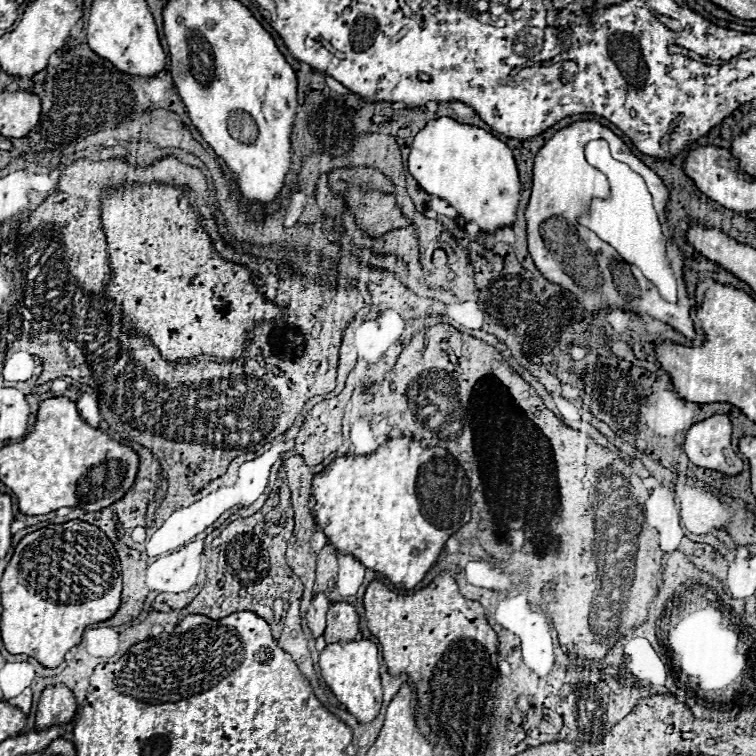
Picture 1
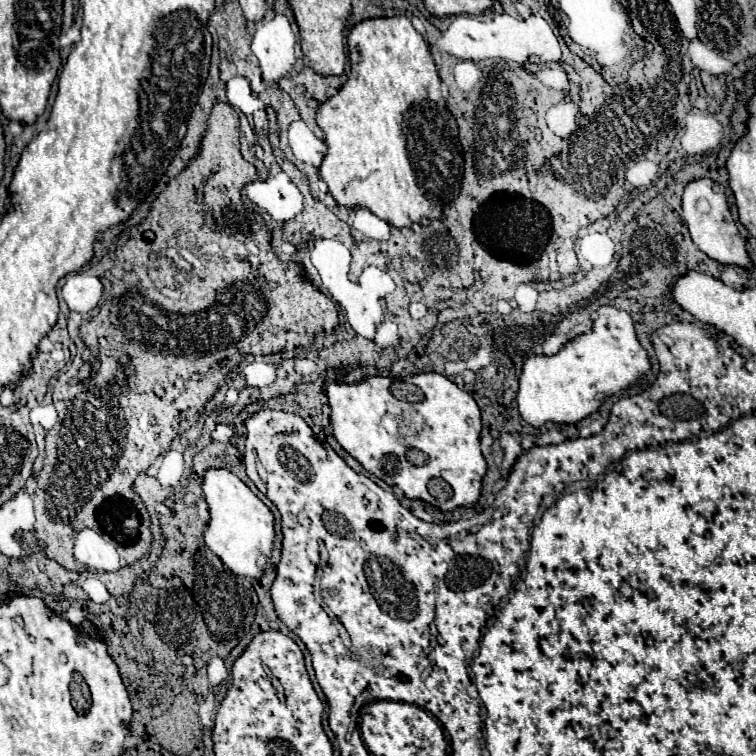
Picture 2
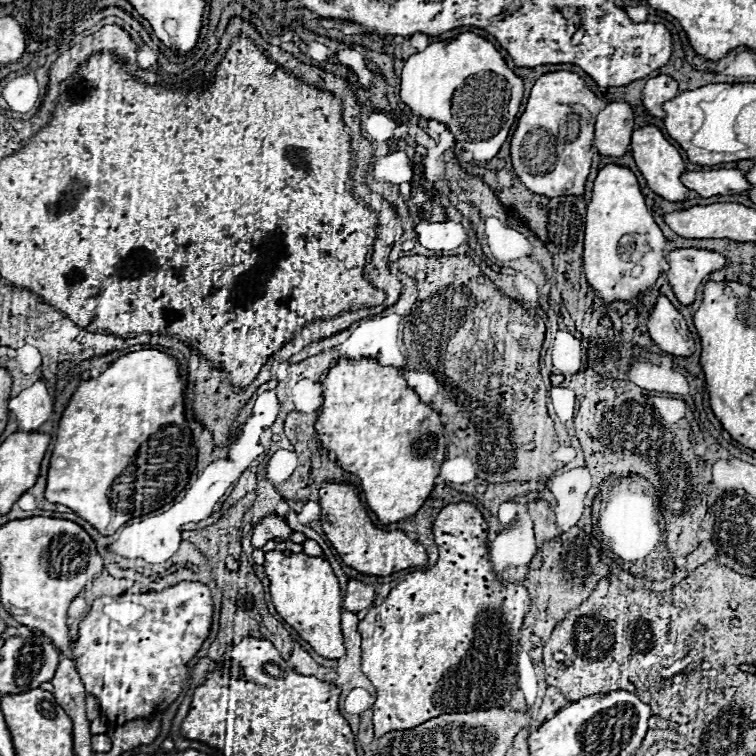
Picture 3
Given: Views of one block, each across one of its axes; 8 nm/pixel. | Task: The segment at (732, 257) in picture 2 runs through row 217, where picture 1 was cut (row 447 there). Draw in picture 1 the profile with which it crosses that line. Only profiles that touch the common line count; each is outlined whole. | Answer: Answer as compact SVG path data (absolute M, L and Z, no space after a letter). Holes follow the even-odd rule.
M714 414L692 424L686 432L682 448L696 466L736 476L744 470L744 464L732 450L730 432L732 424L728 416Z

